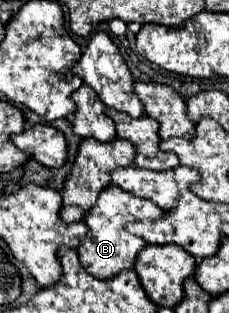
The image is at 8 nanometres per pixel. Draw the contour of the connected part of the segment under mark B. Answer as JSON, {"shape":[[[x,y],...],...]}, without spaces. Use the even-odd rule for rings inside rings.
{"shape":[[[109,185],[101,191],[97,203],[85,213],[85,223],[89,227],[85,241],[77,247],[79,253],[79,261],[85,267],[87,273],[91,273],[93,277],[99,279],[107,279],[117,275],[123,269],[133,269],[135,265],[135,255],[139,249],[145,247],[145,241],[127,233],[125,231],[125,223],[127,221],[137,221],[137,219],[161,219],[163,209],[157,207],[153,201],[149,199],[141,199],[137,195],[129,195],[129,191],[123,191],[121,187]]]}

